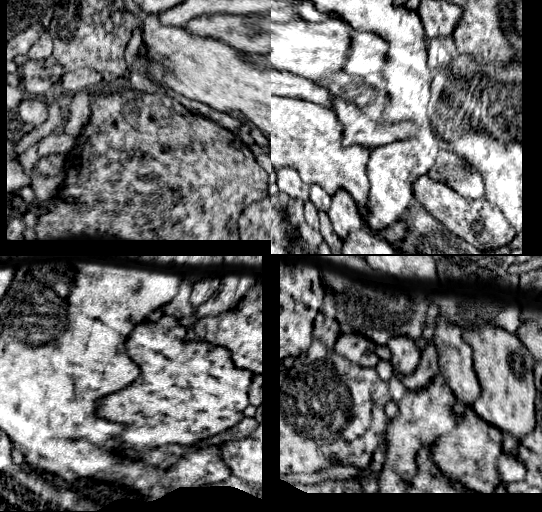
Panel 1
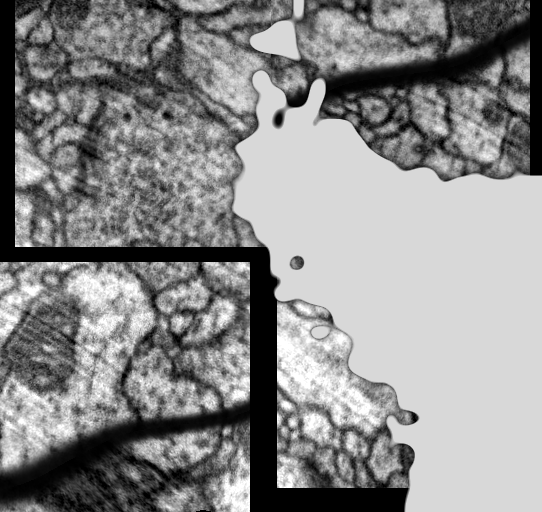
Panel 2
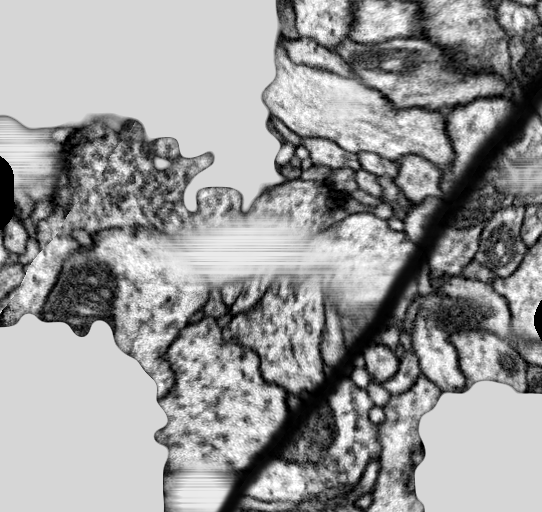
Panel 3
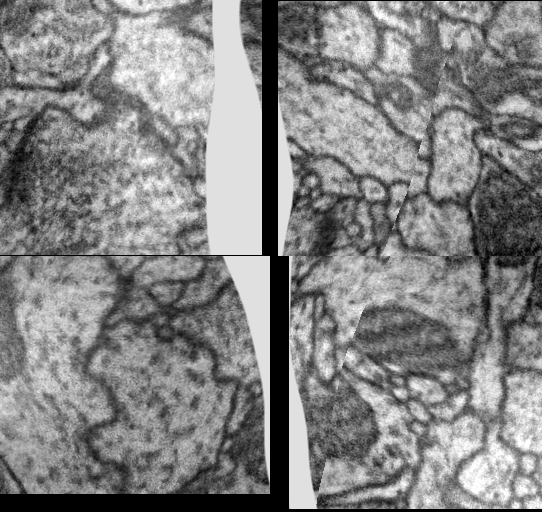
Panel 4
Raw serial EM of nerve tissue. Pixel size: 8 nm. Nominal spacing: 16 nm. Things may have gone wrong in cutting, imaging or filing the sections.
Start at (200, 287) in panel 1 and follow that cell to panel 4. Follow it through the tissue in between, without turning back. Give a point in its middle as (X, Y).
(167, 293)

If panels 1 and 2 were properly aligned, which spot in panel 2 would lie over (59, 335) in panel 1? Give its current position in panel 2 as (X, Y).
(65, 376)

